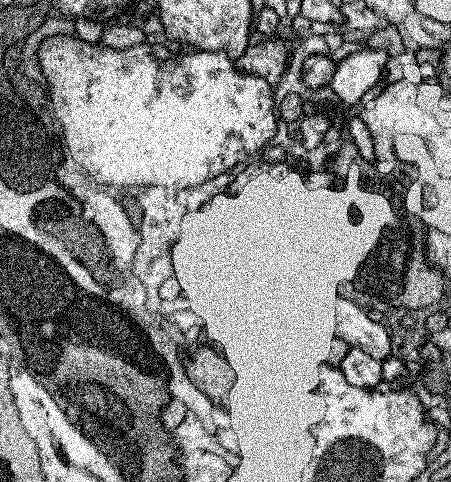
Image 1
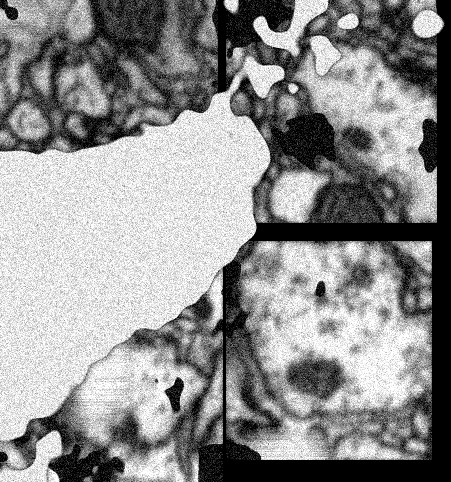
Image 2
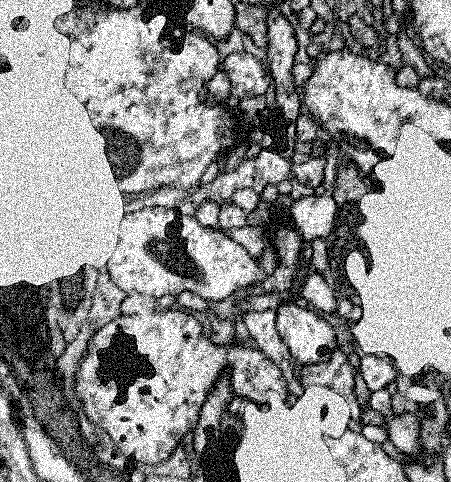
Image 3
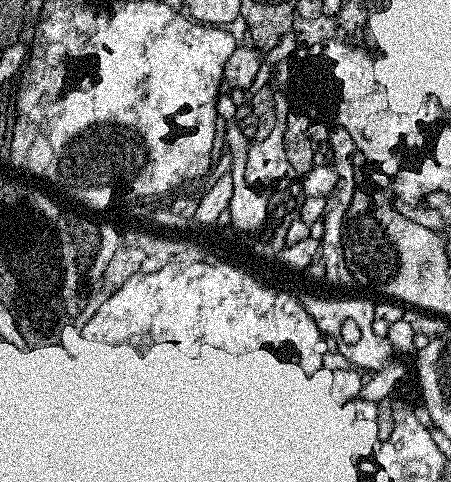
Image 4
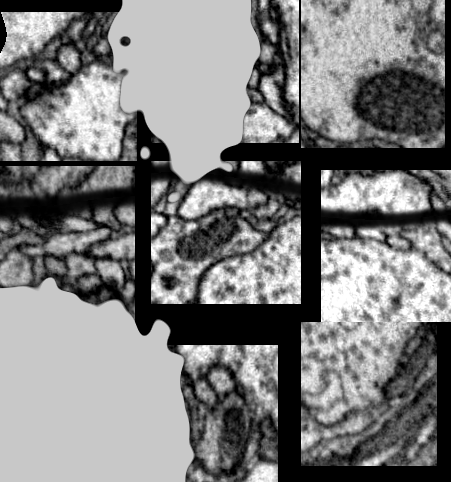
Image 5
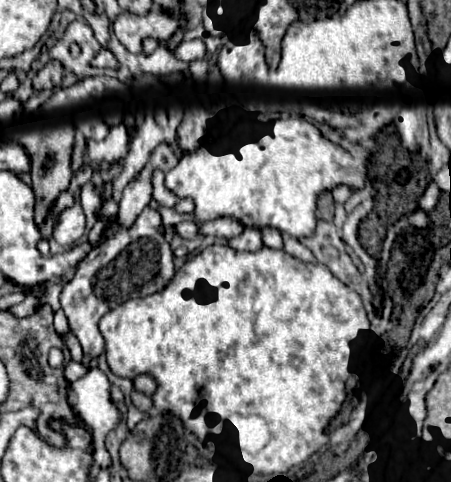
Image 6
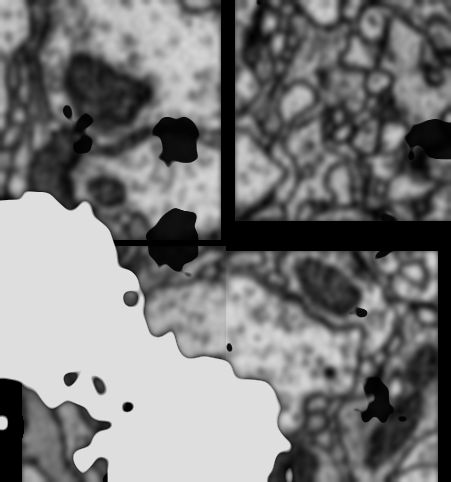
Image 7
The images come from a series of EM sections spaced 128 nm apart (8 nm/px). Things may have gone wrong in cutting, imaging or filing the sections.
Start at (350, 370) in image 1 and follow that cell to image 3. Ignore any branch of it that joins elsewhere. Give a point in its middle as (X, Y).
(310, 339)

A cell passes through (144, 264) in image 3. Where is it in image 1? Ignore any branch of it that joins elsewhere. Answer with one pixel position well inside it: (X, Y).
(341, 460)

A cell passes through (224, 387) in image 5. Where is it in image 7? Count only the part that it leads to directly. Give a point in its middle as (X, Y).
(317, 404)

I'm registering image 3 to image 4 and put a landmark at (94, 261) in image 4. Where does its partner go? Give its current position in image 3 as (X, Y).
(69, 293)

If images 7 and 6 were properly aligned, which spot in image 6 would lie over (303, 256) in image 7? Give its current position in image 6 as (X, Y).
(150, 227)

